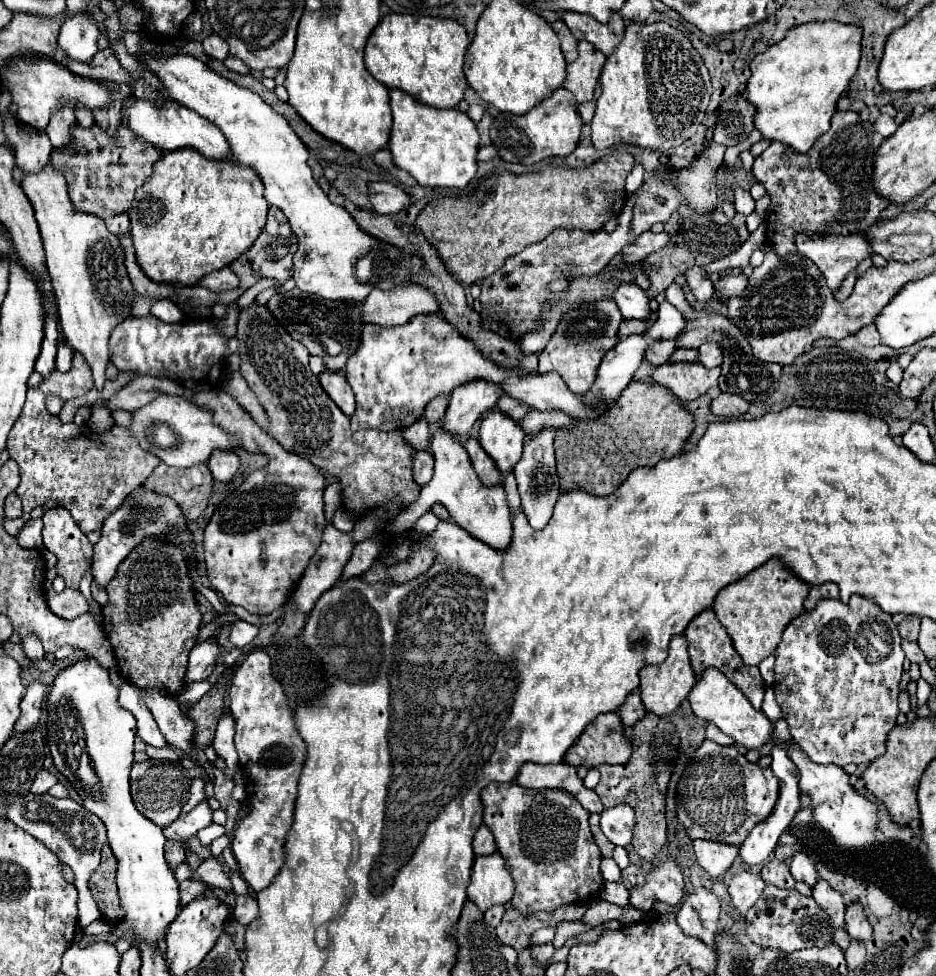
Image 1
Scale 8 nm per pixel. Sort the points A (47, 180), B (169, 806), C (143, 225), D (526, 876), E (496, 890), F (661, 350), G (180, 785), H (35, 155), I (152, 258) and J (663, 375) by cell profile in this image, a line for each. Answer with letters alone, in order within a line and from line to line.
A
B G
C I
D
E
F
H
J

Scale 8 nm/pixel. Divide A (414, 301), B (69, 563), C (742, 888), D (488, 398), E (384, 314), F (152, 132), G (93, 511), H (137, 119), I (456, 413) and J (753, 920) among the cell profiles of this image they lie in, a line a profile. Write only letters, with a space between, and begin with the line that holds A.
A E
B
C
D I
F H
G
J

